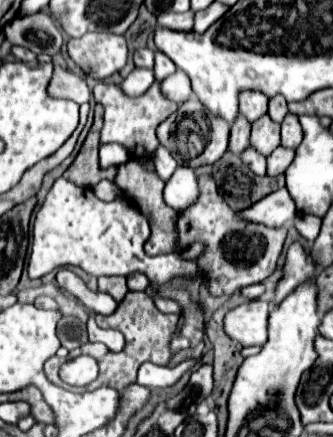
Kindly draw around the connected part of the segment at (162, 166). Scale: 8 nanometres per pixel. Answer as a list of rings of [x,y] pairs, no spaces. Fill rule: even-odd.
[[[160,146],[160,148],[156,150],[156,156],[152,156],[152,160],[154,160],[156,174],[158,174],[164,182],[174,174],[174,170],[176,170],[176,166],[178,166],[178,162],[174,160],[174,156],[172,156],[164,146]]]

